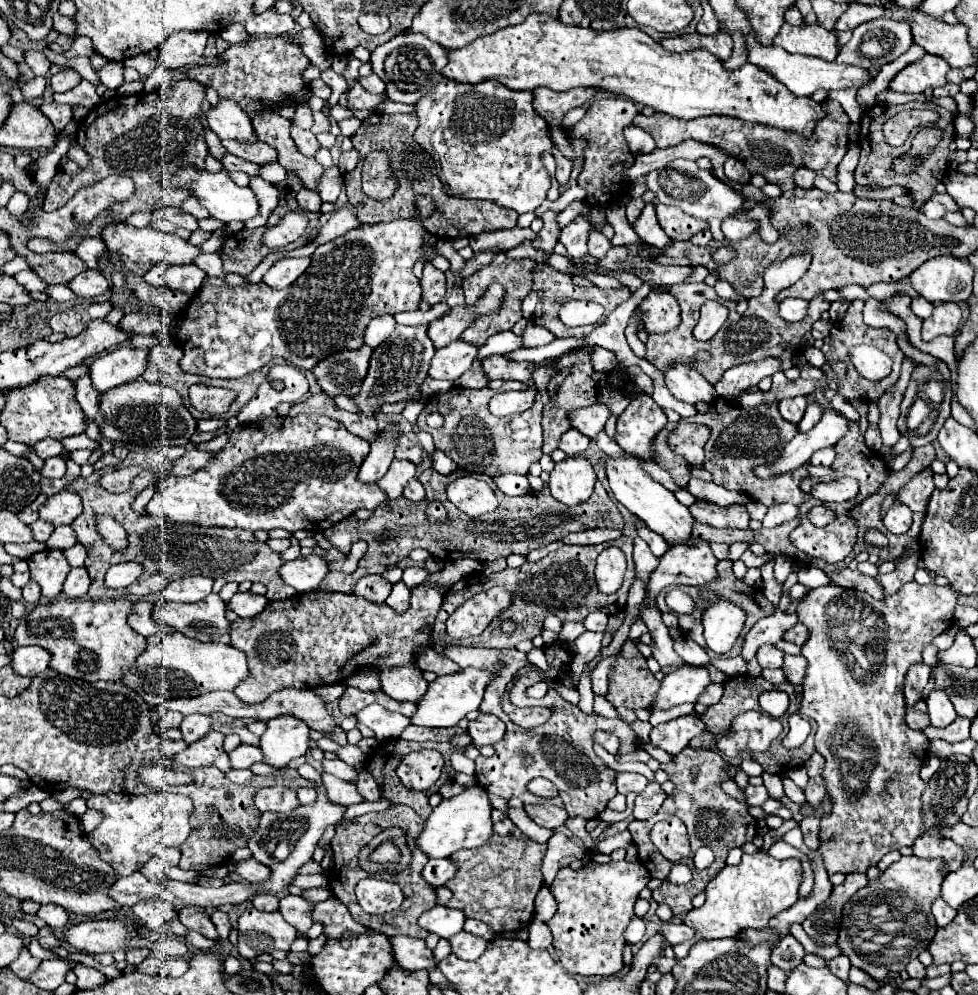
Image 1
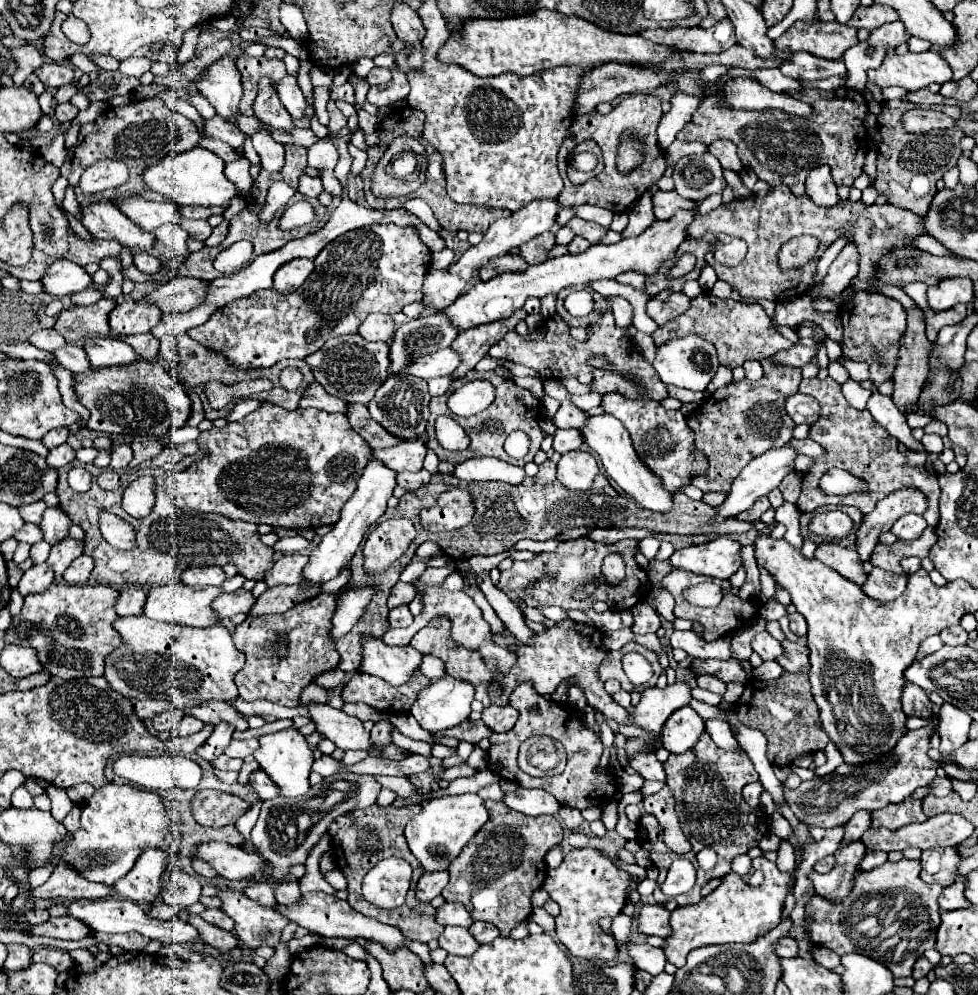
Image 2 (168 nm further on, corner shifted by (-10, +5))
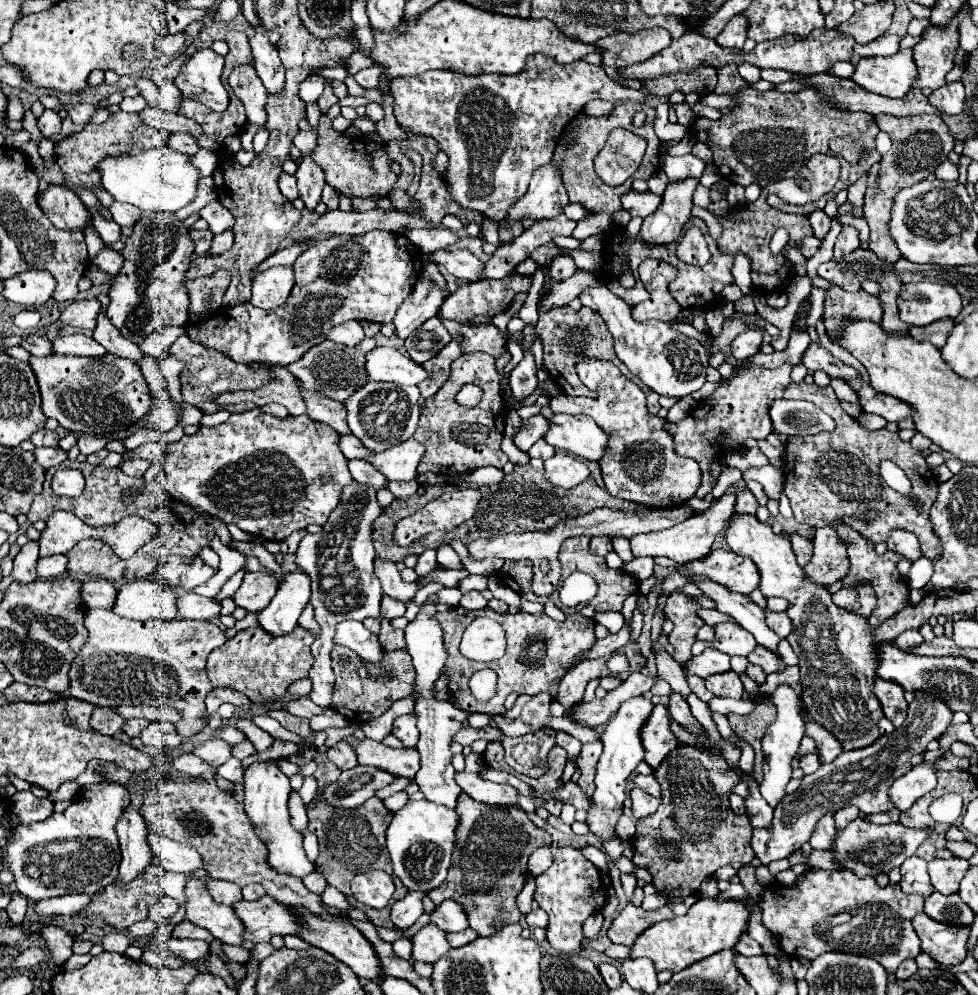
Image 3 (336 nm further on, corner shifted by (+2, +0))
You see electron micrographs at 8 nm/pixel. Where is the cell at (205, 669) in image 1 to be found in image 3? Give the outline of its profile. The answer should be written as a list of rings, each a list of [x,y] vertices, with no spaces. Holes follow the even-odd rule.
[[[89,608],[85,614],[85,626],[89,630],[89,640],[81,648],[79,656],[71,662],[69,678],[71,688],[69,694],[87,700],[95,706],[137,706],[137,704],[149,704],[149,706],[173,706],[183,714],[183,720],[177,724],[177,732],[181,738],[193,736],[197,730],[203,728],[203,722],[199,720],[205,714],[205,698],[209,692],[213,692],[213,686],[209,684],[205,662],[207,656],[225,644],[225,634],[219,626],[207,622],[207,620],[147,620],[137,622],[129,618],[121,618],[111,610],[101,608]]]

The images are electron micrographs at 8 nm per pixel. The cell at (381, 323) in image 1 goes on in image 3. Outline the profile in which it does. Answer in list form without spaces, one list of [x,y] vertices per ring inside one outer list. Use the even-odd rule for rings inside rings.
[[[353,320],[353,322],[335,326],[333,332],[327,334],[327,338],[333,342],[339,342],[339,344],[345,344],[345,346],[357,346],[365,338],[365,332],[363,332],[361,324],[357,320]]]

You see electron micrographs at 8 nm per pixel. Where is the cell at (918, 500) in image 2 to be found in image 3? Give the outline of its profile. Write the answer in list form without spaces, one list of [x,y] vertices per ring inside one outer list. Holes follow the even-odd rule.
[[[819,528],[815,532],[815,552],[813,560],[803,568],[805,574],[817,584],[833,584],[845,576],[849,570],[849,558],[845,552],[845,544],[837,540],[837,532],[833,528]]]

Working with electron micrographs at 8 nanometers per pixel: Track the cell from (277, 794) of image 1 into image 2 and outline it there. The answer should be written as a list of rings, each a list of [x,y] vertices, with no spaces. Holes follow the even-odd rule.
[[[261,769],[249,773],[249,783],[251,783],[251,787],[257,791],[257,795],[261,799],[277,797],[277,787],[273,787],[273,781]]]

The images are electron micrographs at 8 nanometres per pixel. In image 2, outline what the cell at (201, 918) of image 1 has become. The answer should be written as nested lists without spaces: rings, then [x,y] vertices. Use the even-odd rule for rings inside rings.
[[[191,915],[189,923],[201,931],[203,943],[207,943],[207,945],[211,945],[211,947],[215,947],[219,951],[231,951],[231,949],[237,947],[237,939],[233,937],[233,933],[223,931],[223,929],[203,921],[199,915]]]

